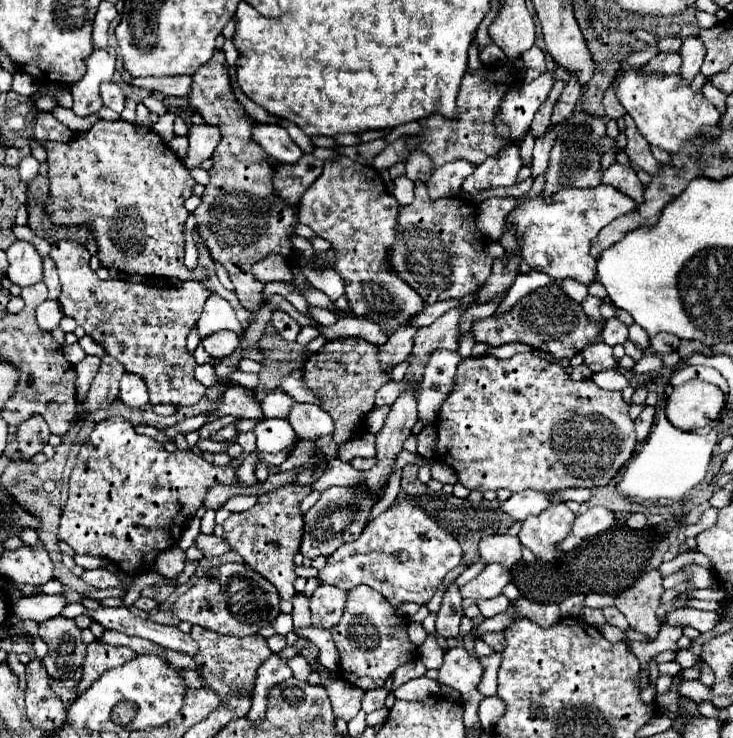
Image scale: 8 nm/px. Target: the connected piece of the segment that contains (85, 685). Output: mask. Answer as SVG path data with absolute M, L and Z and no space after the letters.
M94 640L92 644L86 646L86 658L84 658L84 666L82 666L82 680L76 684L74 694L82 694L84 690L90 688L90 682L94 682L96 678L100 678L106 670L122 666L126 662L130 662L132 658L136 658L134 650L120 650L116 646L108 646L102 644L98 640Z

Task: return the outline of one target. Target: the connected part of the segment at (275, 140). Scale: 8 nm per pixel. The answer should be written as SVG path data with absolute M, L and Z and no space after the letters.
M254 124L252 138L280 164L294 164L302 156L302 150L290 140L286 128L278 124Z

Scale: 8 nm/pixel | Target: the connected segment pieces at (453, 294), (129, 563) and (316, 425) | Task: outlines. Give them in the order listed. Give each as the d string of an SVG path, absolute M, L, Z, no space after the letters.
M416 180L414 202L398 212L396 242L388 248L386 264L424 298L424 304L464 298L476 292L492 270L492 258L484 254L484 242L486 238L474 224L470 202L460 196L432 200L426 184Z
M106 418L94 426L88 440L82 444L78 452L78 462L70 476L70 494L64 506L64 514L60 518L58 538L74 548L76 554L94 554L104 556L116 564L118 568L138 576L152 568L156 556L162 550L168 550L178 544L182 530L194 512L202 506L206 496L206 488L216 480L222 484L234 484L234 472L240 466L240 460L232 460L230 466L214 466L208 464L201 456L187 451L166 452L164 446L150 436L136 434L134 426L120 418Z
M296 404L288 416L288 422L296 430L298 438L316 440L324 434L332 434L332 418L316 404Z

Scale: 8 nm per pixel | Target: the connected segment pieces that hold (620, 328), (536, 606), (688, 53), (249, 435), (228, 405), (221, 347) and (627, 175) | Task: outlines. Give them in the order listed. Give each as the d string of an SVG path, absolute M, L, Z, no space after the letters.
M608 318L604 322L602 334L600 334L602 342L608 342L610 346L614 346L614 344L624 344L626 338L628 338L628 328L624 322L620 322L618 318Z
M518 598L516 600L518 606L518 616L526 616L530 620L534 620L540 626L552 626L560 620L560 608L558 604L540 604L540 602L530 602L526 598Z
M686 38L680 56L682 56L682 68L680 68L680 84L690 84L694 76L700 72L700 66L704 62L704 44L698 38Z
M238 432L236 442L244 448L244 454L254 452L254 448L256 448L256 436L254 436L254 432Z
M230 384L226 388L226 400L222 402L218 416L232 414L236 418L262 418L260 404L256 402L252 390L240 386L240 384Z
M220 330L220 332L214 332L206 338L202 338L202 346L208 354L212 356L230 356L236 346L238 346L238 334L234 334L232 330Z
M614 162L604 174L602 174L602 184L610 184L614 186L616 190L620 190L622 194L628 194L636 204L642 204L642 182L638 180L636 172L630 168L630 166L624 166L624 164L618 164Z

